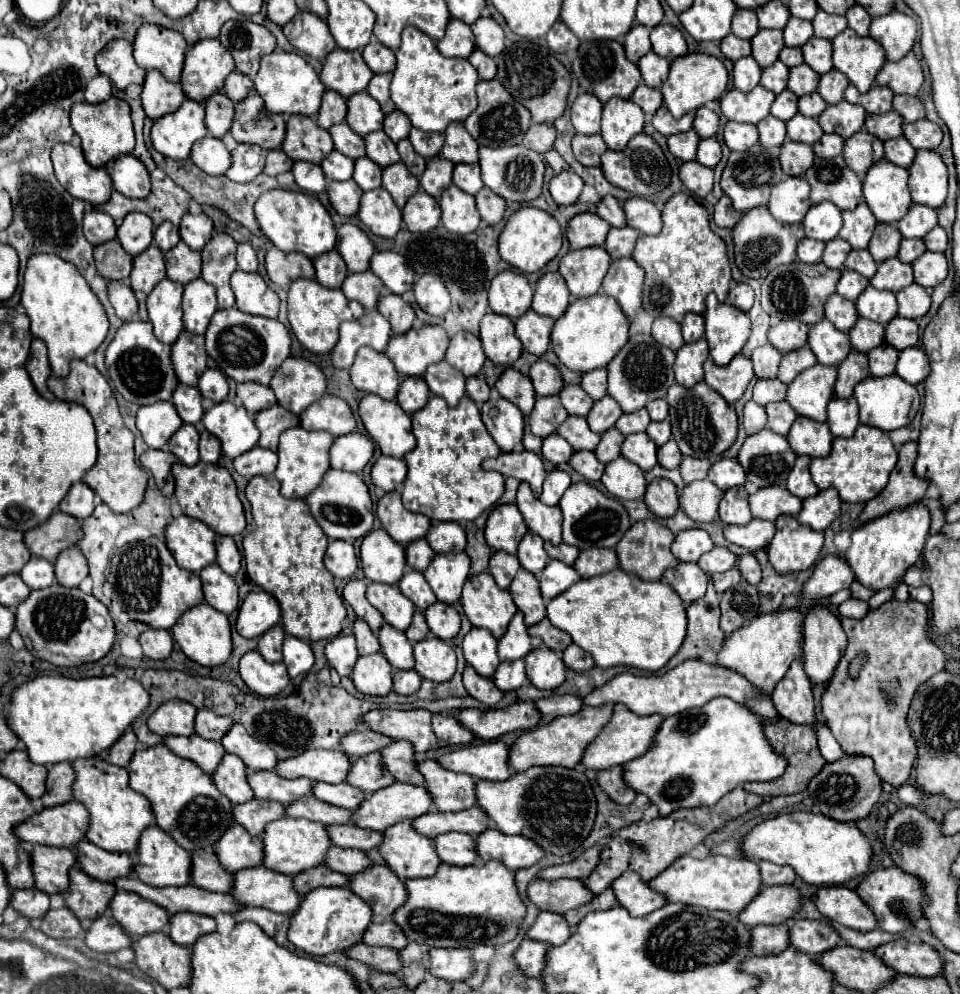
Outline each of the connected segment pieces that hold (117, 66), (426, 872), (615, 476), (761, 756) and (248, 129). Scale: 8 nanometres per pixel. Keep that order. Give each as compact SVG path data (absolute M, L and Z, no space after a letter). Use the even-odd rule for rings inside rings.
M126 39L110 41L98 55L96 65L102 75L106 75L116 89L126 89L130 83L144 83L146 71L136 65L132 57L132 45Z
M408 819L384 831L378 851L386 865L402 881L414 877L432 877L440 865L434 843L428 837L416 833L412 821Z
M618 457L606 465L602 483L608 489L608 493L620 501L642 499L646 491L646 479L644 479L642 469L624 457Z
M716 697L702 707L666 717L658 727L650 749L642 757L626 763L622 769L624 783L636 793L646 795L648 801L658 807L660 815L666 817L668 813L684 807L712 807L722 795L746 781L772 781L784 773L786 763L784 757L780 757L768 745L760 727L760 719L752 715L752 711L728 697Z
M252 91L244 101L236 103L230 133L238 143L260 145L264 151L280 149L286 135L286 121L284 115L268 113L262 97Z

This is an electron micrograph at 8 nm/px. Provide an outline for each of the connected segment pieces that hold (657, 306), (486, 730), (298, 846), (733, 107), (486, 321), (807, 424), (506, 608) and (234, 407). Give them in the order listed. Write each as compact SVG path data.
M676 193L662 209L664 227L658 235L640 235L632 259L644 269L644 311L656 317L670 317L682 323L686 313L702 315L706 311L706 295L716 293L722 303L730 289L730 263L726 243L710 229L708 211L692 195Z
M514 703L510 707L494 707L494 709L462 709L456 715L458 723L478 739L496 739L510 731L526 731L538 725L542 715L534 707L534 703Z
M282 817L282 819L268 823L262 835L262 843L264 843L262 865L266 869L272 869L284 875L296 875L304 869L320 865L326 857L328 847L332 845L328 839L326 825L304 821L304 819L290 819L290 817Z
M758 85L756 89L742 93L738 89L728 91L720 105L722 105L722 113L730 119L730 121L738 121L738 123L752 123L756 125L758 121L762 121L768 113L770 113L770 105L774 101L774 93L764 89L762 85Z
M492 311L486 313L480 321L480 341L486 357L494 365L508 367L522 353L520 339L514 333L514 321Z
M798 417L788 433L788 443L792 451L808 457L828 457L832 449L832 433L826 423L812 421L808 417Z
M480 573L466 581L462 607L474 627L488 629L496 639L506 633L510 619L518 611L510 593L500 589L490 573Z
M238 401L216 403L204 413L202 425L220 439L222 453L230 459L250 451L258 443L258 429L248 411Z

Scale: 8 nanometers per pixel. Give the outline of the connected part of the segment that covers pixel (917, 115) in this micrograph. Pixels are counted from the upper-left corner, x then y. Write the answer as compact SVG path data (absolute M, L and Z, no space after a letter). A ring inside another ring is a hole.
M896 95L894 97L894 109L904 117L904 121L910 119L922 119L924 117L924 105L918 97L910 97L910 95Z

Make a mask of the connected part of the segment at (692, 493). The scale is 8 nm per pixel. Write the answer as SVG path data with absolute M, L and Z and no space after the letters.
M710 479L694 481L684 487L680 495L682 511L696 523L714 523L718 519L718 503L724 491Z

